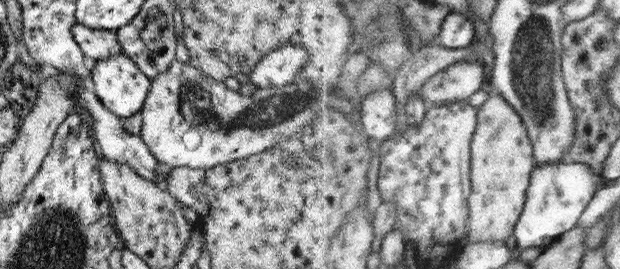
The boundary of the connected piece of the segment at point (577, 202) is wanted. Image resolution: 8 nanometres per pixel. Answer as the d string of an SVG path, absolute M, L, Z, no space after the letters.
M572 162L539 164L533 171L526 206L514 229L516 245L521 249L539 247L542 251L578 225L587 205L601 189L601 178L589 164Z

